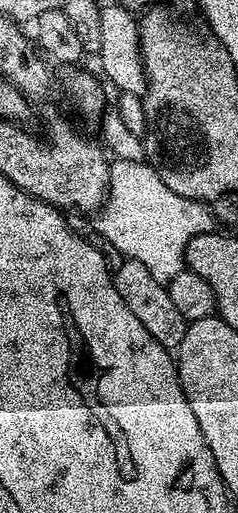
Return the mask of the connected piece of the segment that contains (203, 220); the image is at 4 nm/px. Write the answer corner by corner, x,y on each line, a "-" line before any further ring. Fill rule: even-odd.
115,159
110,165
110,190
108,199
93,217
94,228
119,252
119,257
127,260
144,262
156,282
169,285
176,274
186,268
188,242
205,232
215,231
214,216
210,213
211,205
201,200
176,194
160,178
153,163

